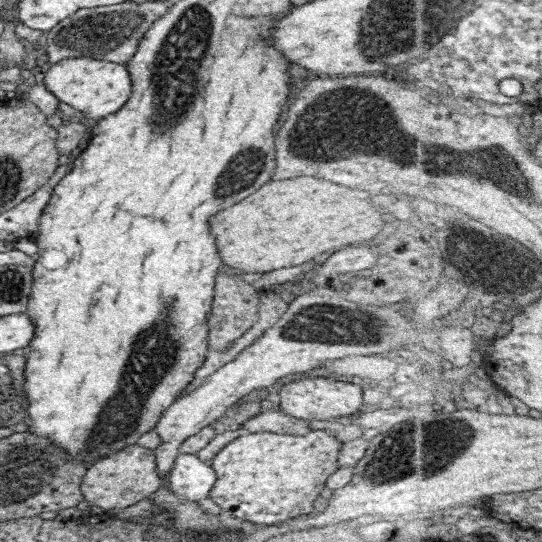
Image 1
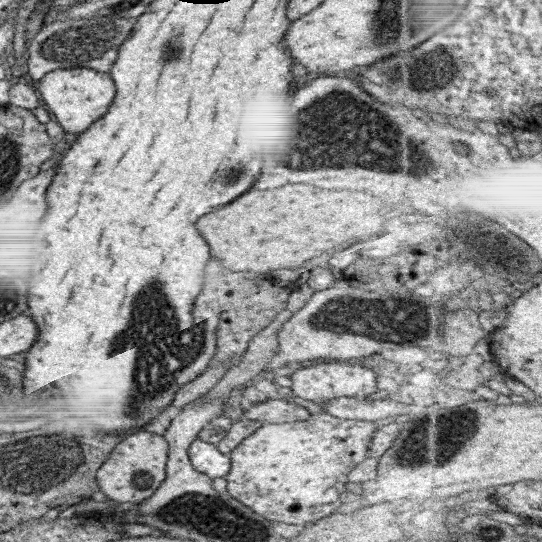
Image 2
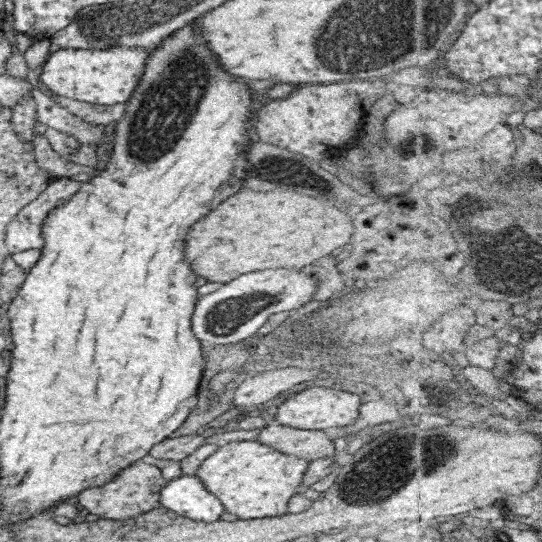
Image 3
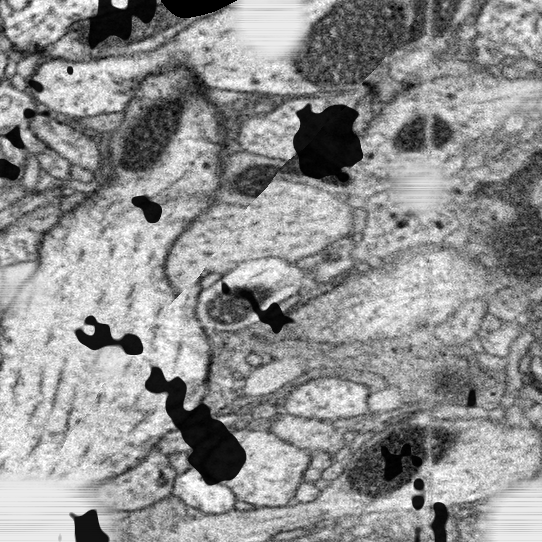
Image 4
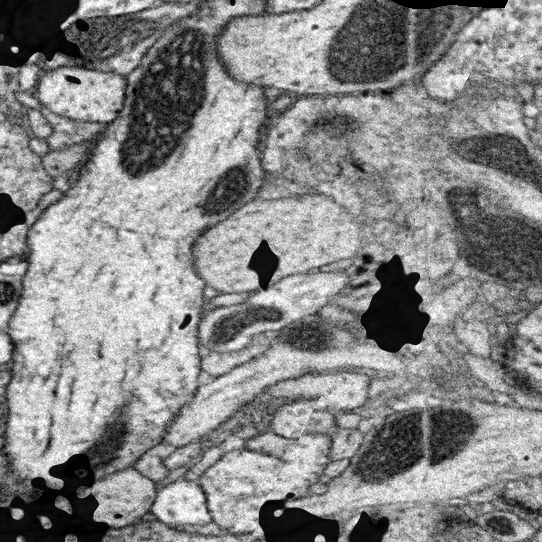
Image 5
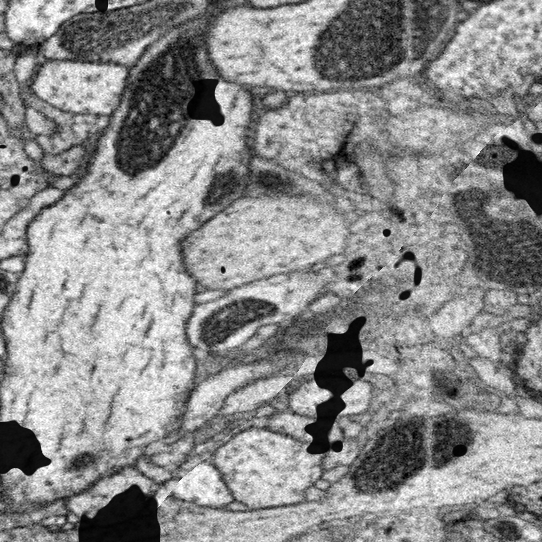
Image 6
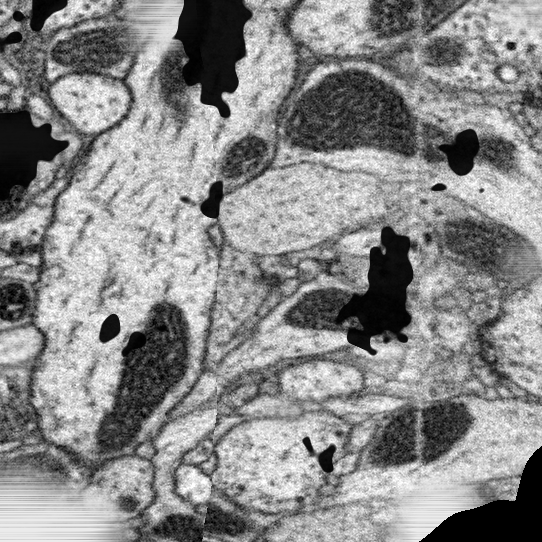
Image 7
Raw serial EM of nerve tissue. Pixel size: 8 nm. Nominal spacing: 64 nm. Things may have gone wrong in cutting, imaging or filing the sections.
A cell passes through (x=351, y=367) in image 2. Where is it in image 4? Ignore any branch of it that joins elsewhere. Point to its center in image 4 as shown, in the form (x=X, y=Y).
(x=329, y=398)

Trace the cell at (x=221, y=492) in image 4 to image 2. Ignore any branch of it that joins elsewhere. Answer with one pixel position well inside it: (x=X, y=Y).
(x=205, y=457)

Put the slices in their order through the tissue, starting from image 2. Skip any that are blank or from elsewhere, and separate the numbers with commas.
2, 7, 1, 5, 6, 3, 4

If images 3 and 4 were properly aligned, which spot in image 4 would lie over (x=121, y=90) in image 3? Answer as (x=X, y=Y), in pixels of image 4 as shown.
(x=111, y=103)

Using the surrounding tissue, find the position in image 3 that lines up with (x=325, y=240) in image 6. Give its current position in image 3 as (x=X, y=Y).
(x=336, y=230)

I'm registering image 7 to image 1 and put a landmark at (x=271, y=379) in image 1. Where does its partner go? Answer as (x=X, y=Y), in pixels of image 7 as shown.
(x=271, y=365)

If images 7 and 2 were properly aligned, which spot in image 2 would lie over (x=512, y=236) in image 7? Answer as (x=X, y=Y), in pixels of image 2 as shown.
(x=526, y=243)

